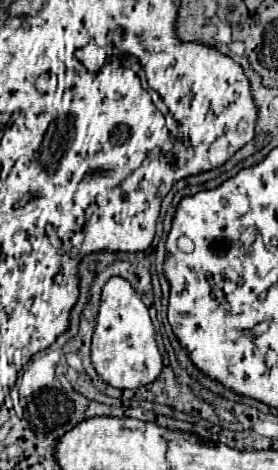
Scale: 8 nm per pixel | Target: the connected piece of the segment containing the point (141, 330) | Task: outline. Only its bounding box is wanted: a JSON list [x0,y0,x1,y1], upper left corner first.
[90,277,162,389]

